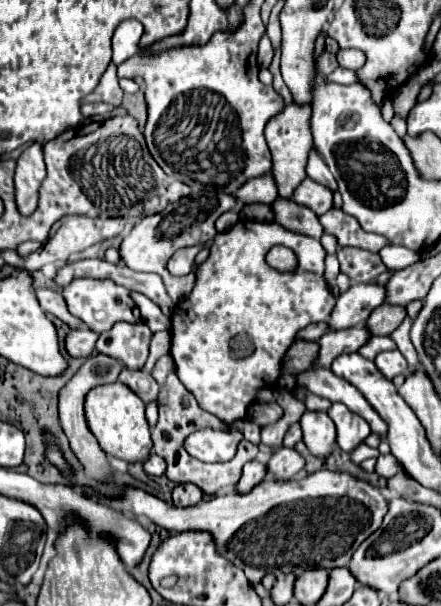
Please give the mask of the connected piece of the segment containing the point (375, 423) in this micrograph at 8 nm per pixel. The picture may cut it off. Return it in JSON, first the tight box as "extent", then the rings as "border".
{"extent":[296,368,386,438],"border":[[[310,368],[306,372],[300,372],[296,376],[296,384],[304,386],[306,390],[310,390],[316,396],[328,398],[330,402],[342,402],[350,408],[350,412],[362,416],[374,434],[380,434],[382,438],[386,436],[386,422],[380,418],[380,414],[372,408],[372,404],[362,396],[362,392],[358,392],[358,388],[354,388],[348,380],[336,376],[332,370],[328,368]]]}

